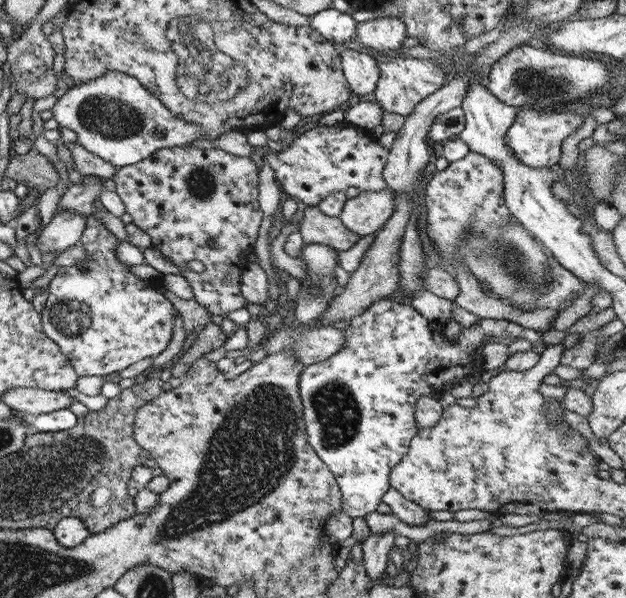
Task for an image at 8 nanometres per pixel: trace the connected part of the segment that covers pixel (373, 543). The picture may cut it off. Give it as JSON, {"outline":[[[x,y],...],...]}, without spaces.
{"outline":[[[394,531],[373,534],[362,544],[363,564],[366,567],[368,577],[372,581],[381,580],[382,577],[386,576],[385,569],[388,562],[388,554],[392,551],[396,535]]]}

